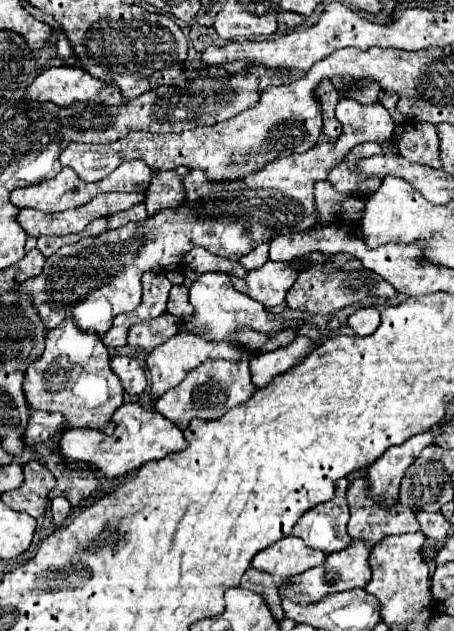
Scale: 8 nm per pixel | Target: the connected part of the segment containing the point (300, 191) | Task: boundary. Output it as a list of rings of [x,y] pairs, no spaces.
[[[343,97],[335,109],[335,117],[342,124],[342,133],[333,143],[319,143],[305,153],[277,157],[237,181],[215,183],[201,169],[191,169],[183,177],[185,201],[177,209],[161,209],[143,223],[131,221],[121,229],[63,245],[55,255],[45,259],[41,275],[25,281],[19,293],[33,299],[33,307],[47,329],[57,327],[65,317],[73,317],[81,331],[103,335],[111,329],[113,317],[133,311],[139,305],[143,291],[141,275],[155,265],[179,265],[181,257],[195,245],[237,261],[265,239],[311,229],[317,223],[313,183],[327,179],[329,169],[339,165],[355,145],[363,141],[385,143],[395,127],[393,117],[381,103],[361,105]]]

